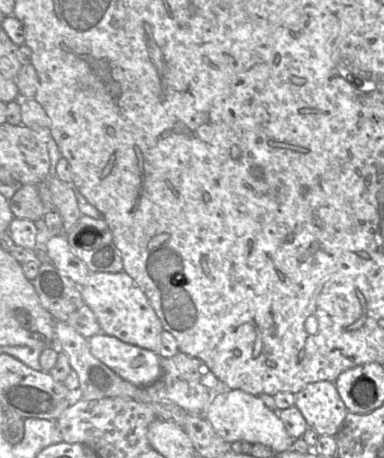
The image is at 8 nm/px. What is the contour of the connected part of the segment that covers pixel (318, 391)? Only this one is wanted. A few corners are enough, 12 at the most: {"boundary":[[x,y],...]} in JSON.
{"boundary":[[335,383],[307,384],[294,406],[319,435],[348,414]]}

